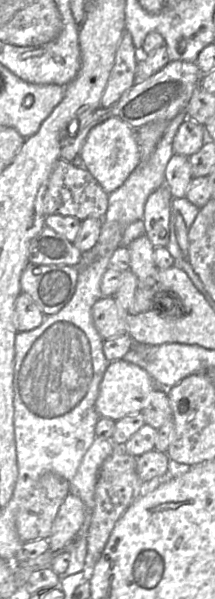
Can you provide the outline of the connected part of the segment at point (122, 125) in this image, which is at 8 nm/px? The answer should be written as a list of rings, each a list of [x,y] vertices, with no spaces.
[[[118,117],[93,127],[79,153],[85,168],[109,195],[118,189],[140,163],[140,148],[134,129]]]

